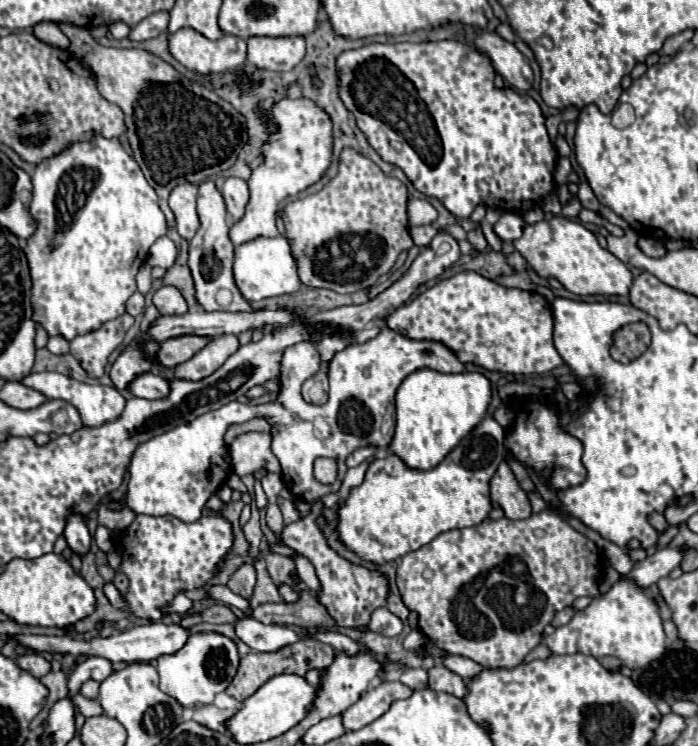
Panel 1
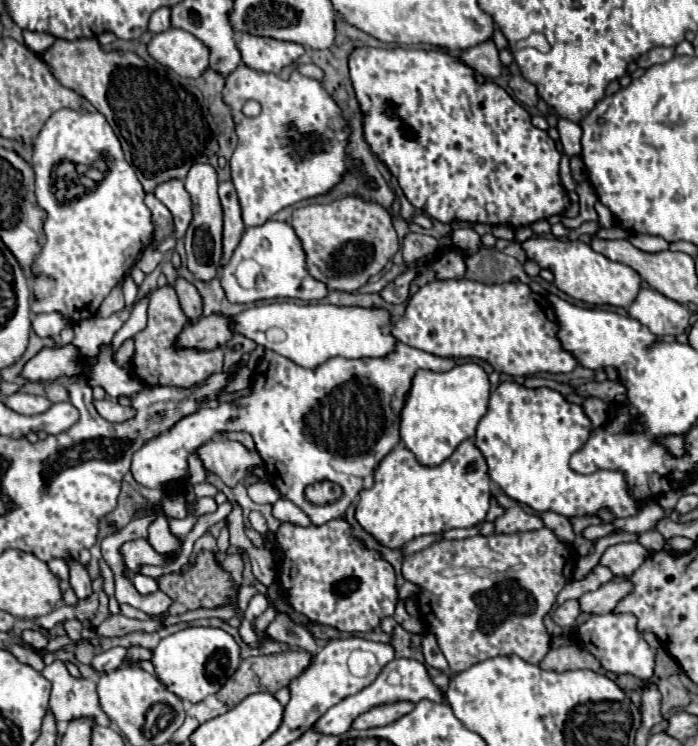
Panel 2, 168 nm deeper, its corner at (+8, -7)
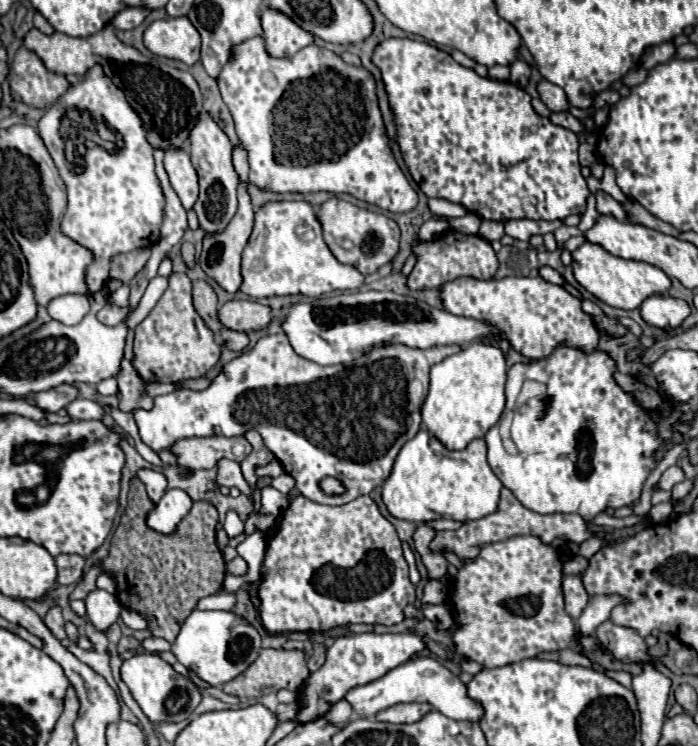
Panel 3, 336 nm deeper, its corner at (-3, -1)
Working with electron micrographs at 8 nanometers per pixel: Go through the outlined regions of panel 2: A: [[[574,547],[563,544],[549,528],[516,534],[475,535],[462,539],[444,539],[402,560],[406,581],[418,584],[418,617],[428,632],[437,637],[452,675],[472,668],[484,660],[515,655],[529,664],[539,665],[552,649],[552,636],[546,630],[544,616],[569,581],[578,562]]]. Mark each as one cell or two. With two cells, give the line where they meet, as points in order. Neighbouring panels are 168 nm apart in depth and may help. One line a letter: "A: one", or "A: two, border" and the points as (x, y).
A: one

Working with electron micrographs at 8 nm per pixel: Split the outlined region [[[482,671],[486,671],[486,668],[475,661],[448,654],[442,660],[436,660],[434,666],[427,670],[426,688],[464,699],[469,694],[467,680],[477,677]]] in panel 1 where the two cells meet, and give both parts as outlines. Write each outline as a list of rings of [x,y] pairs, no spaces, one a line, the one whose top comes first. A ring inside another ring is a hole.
[[[448,654],[443,657],[442,662],[447,669],[458,673],[465,680],[477,677],[477,674],[486,671],[484,666],[478,665],[475,661],[467,659],[467,657],[460,657],[460,655]]]
[[[436,660],[434,666],[427,670],[428,683],[426,688],[437,692],[449,693],[460,699],[464,699],[469,694],[467,680],[459,676],[458,673],[450,671],[443,664],[442,660]]]

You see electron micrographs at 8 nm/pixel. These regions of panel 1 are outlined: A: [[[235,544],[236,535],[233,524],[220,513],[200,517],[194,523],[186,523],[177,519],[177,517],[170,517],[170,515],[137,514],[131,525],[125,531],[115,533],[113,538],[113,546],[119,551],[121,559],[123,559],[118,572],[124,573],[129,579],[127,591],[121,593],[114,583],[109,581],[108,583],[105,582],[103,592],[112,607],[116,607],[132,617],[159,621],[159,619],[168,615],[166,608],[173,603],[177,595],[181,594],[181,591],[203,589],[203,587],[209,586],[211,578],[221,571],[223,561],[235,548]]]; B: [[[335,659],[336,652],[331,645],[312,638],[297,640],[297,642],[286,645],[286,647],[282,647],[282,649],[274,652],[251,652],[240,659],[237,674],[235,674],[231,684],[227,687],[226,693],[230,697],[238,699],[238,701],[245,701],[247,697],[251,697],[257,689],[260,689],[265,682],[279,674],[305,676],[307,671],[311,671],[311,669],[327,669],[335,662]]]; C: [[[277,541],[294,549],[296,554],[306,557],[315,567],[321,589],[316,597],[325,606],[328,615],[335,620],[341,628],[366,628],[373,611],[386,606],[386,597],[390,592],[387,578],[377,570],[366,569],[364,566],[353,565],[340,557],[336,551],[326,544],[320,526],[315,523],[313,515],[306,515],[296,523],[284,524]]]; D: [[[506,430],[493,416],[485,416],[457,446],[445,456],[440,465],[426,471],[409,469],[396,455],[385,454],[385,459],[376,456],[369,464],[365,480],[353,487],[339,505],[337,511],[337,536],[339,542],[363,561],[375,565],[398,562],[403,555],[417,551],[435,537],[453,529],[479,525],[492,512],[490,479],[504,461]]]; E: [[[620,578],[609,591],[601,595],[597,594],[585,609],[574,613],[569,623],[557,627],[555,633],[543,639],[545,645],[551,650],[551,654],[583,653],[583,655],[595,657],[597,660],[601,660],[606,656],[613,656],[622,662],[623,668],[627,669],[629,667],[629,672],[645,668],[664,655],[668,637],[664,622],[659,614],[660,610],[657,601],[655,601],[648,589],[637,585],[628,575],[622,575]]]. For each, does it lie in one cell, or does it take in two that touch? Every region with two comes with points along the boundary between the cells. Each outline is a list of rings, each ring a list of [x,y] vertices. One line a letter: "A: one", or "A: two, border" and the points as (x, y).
A: one
B: one
C: one
D: one
E: one

